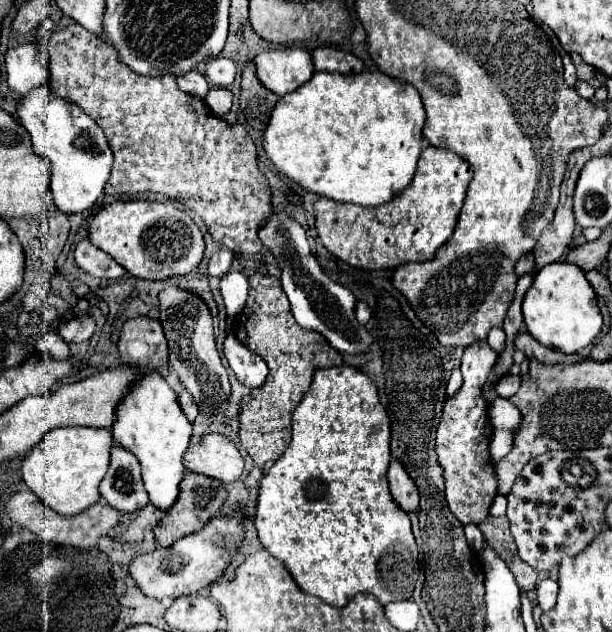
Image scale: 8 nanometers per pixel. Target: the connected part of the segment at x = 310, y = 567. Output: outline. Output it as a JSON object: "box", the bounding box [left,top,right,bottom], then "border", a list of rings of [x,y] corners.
{"box":[254,366,418,608],"border":[[[354,366],[318,368],[314,378],[312,378],[310,390],[306,392],[304,400],[300,402],[300,406],[292,414],[292,442],[288,444],[286,452],[274,462],[274,466],[268,470],[268,474],[260,482],[254,524],[256,524],[258,538],[260,538],[262,546],[272,556],[276,556],[278,560],[284,562],[284,566],[288,568],[288,572],[292,574],[296,584],[306,594],[312,594],[312,596],[316,596],[316,598],[320,598],[326,604],[332,604],[336,608],[346,606],[358,592],[374,594],[378,598],[378,602],[384,604],[384,606],[388,602],[410,600],[412,592],[414,592],[414,586],[418,582],[418,544],[416,544],[416,538],[412,534],[410,516],[404,510],[400,510],[400,506],[396,506],[396,502],[394,502],[394,498],[390,494],[390,488],[388,488],[388,464],[390,464],[388,438],[390,438],[388,410],[384,410],[384,406],[380,402],[376,384],[362,370],[354,368]]]}

